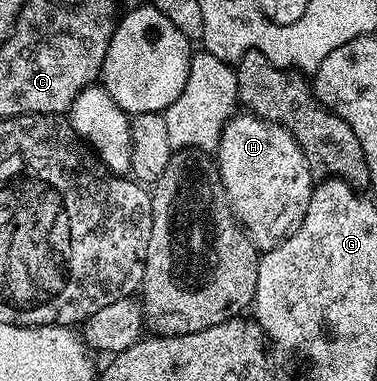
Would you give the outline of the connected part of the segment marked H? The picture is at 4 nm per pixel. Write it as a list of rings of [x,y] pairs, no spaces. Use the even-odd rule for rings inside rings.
[[[236,113],[221,132],[217,165],[227,199],[231,201],[231,211],[260,251],[271,250],[278,242],[282,242],[305,216],[313,189],[313,168],[305,160],[305,152],[301,152],[297,140],[293,140],[285,128],[261,120],[256,114]]]

